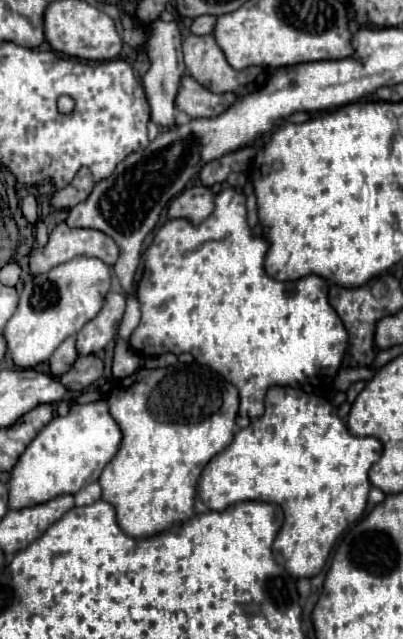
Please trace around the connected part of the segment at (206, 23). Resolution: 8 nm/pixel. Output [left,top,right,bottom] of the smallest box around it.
[189,16,215,36]

